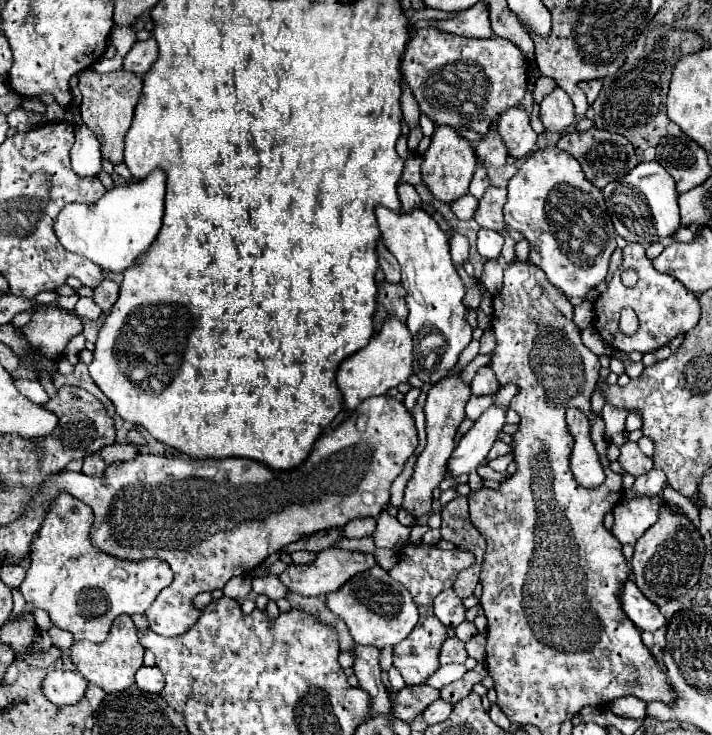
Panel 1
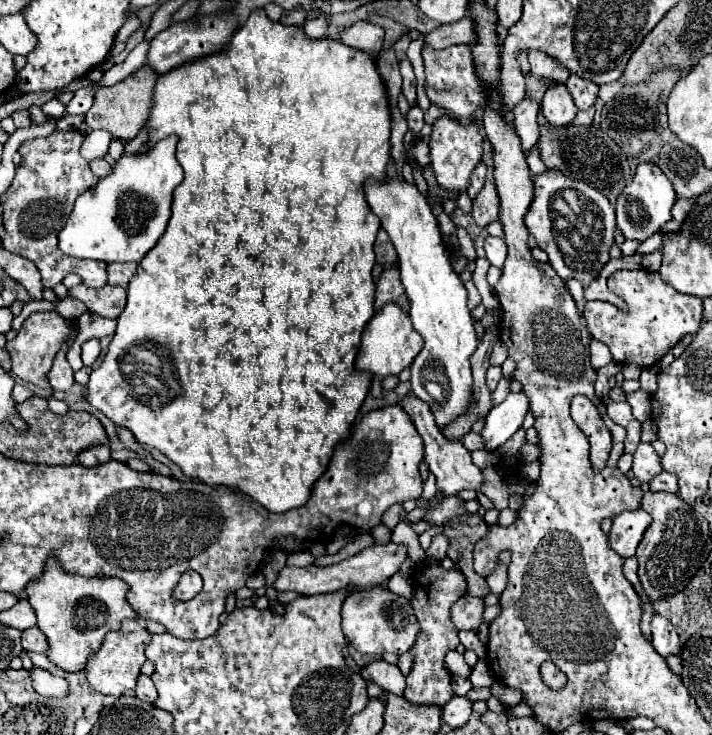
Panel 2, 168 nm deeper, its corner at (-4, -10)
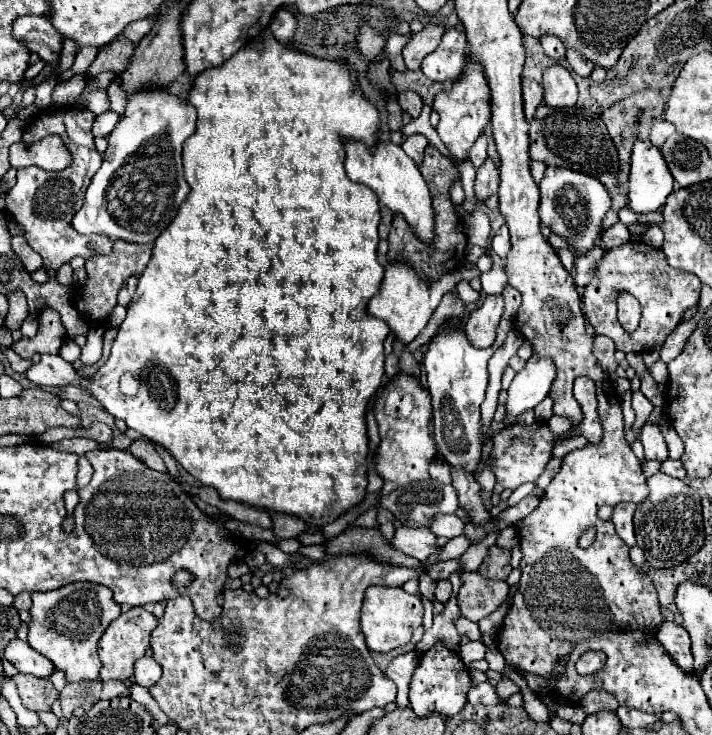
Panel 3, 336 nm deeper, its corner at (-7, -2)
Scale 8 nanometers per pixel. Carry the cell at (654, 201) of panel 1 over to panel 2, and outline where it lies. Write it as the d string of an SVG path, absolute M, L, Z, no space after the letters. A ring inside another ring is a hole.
M644 162L638 164L634 180L622 190L622 194L616 198L616 224L618 230L626 240L638 240L644 242L652 234L660 232L660 228L672 220L672 206L676 202L676 192L670 184L670 180L662 174L662 170L656 164Z

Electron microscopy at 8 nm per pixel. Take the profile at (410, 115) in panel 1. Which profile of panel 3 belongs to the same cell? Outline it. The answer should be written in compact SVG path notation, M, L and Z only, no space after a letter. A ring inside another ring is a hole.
M427 24L421 32L413 34L413 38L403 48L403 60L409 70L417 70L421 66L423 58L437 48L437 44L441 42L443 30L445 30L443 26Z

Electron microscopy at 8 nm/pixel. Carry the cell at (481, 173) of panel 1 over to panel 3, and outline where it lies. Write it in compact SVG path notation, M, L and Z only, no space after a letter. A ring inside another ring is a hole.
M481 134L469 152L469 160L473 162L475 168L479 168L485 162L485 158L487 158L487 138Z

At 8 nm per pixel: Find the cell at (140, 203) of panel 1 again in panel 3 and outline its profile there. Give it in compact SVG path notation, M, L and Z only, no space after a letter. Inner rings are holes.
M167 88L129 94L121 120L107 136L109 148L87 188L85 204L73 218L77 232L107 234L111 240L135 240L135 244L155 242L189 194L181 152L183 142L195 132L195 124L195 108L185 98L169 94Z

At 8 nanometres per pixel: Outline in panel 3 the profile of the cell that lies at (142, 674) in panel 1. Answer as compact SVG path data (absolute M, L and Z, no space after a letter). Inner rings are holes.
M143 656L135 662L135 676L133 678L137 684L151 688L161 678L161 666L153 658Z

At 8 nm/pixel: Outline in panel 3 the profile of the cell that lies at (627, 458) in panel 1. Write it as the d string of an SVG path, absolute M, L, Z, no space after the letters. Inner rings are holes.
M645 424L641 428L641 442L645 446L645 458L647 460L667 460L669 452L667 452L667 442L659 430L657 424Z

